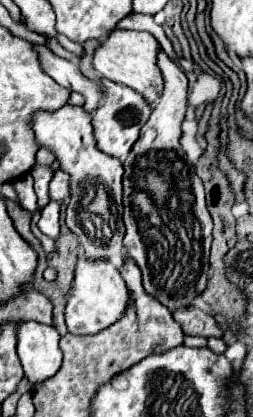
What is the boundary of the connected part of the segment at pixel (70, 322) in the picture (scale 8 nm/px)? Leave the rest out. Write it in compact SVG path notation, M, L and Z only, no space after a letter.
M79 255L75 263L75 281L73 281L73 287L67 295L67 303L63 309L65 325L69 333L89 335L89 333L101 331L103 327L109 327L111 323L115 323L115 319L119 319L125 305L127 305L127 287L119 271L111 265L111 261L109 259L87 259Z

